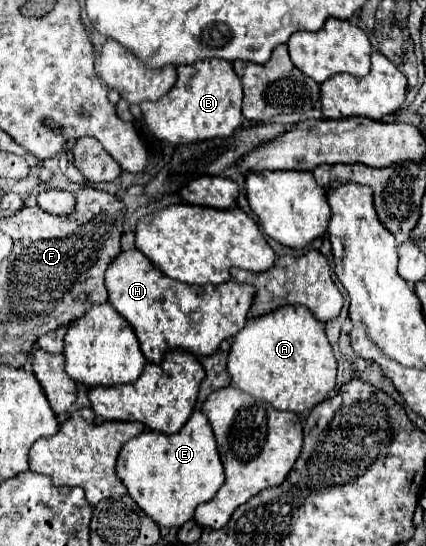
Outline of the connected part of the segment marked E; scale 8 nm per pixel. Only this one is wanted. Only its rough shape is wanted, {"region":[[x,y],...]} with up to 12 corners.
{"region":[[198,408],[178,434],[144,430],[116,474],[158,526],[180,528],[224,484]]}

